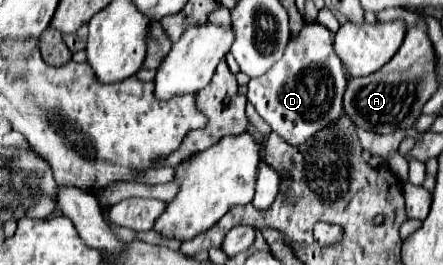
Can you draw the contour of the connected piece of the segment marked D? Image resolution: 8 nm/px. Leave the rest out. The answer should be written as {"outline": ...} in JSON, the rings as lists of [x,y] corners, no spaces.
{"outline":[[[316,23],[304,25],[300,35],[290,39],[284,57],[266,75],[248,83],[246,99],[274,133],[290,145],[300,145],[342,115],[344,89],[344,67],[334,53],[332,33]]]}

